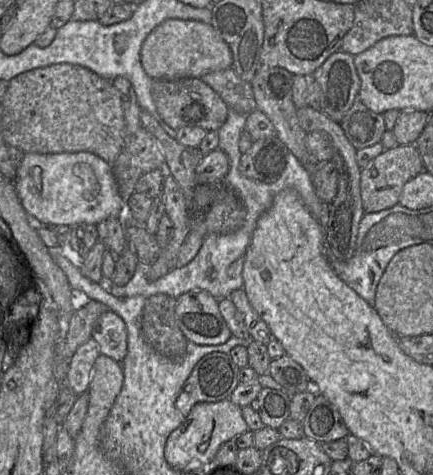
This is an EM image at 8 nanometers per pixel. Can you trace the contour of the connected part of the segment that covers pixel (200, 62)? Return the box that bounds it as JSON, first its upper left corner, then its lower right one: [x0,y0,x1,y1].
[140,18,232,80]

